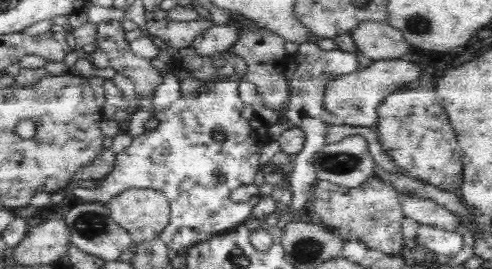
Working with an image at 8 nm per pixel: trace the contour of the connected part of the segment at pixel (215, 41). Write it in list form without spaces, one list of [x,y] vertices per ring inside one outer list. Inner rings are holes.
[[[217,25],[197,36],[190,45],[197,55],[213,55],[228,50],[239,39],[236,25]]]

